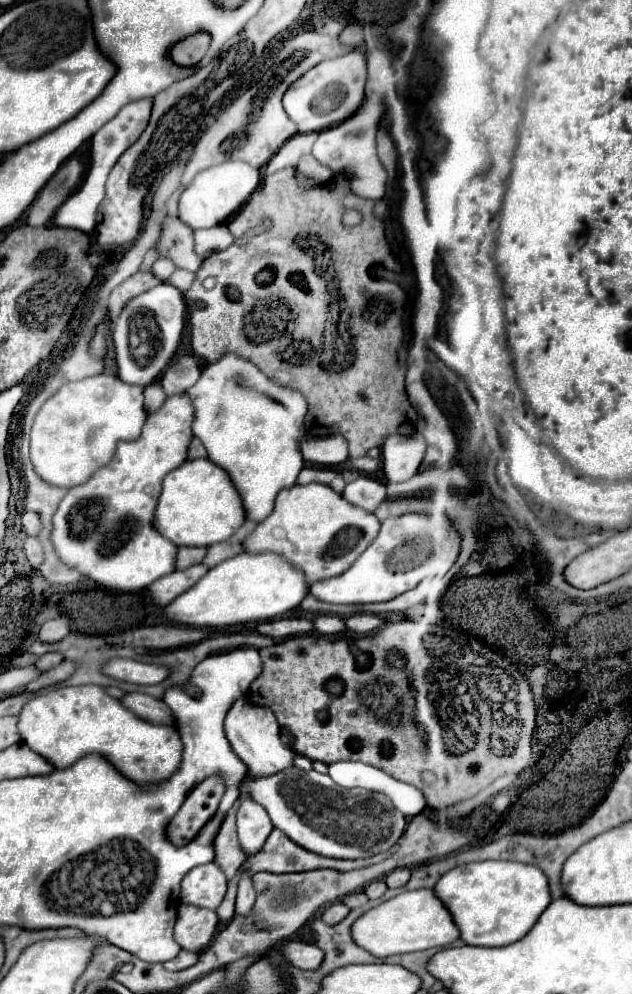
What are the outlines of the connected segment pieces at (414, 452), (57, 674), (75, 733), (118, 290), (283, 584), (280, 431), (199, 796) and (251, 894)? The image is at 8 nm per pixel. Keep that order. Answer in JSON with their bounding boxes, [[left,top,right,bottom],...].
[[381,433,425,483],[27,661,77,691],[17,685,181,785],[109,271,159,321],[165,553,309,625],[189,353,307,521],[167,777,223,847],[235,875,255,917]]

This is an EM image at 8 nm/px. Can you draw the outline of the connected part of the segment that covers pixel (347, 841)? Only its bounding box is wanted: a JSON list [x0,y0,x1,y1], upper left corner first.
[239,767,407,859]

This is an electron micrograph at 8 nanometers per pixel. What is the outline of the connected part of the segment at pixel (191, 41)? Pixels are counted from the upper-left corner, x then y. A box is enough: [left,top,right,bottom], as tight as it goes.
[171,31,211,67]

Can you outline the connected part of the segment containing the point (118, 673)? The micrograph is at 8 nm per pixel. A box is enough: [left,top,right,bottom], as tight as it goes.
[103,659,171,685]

